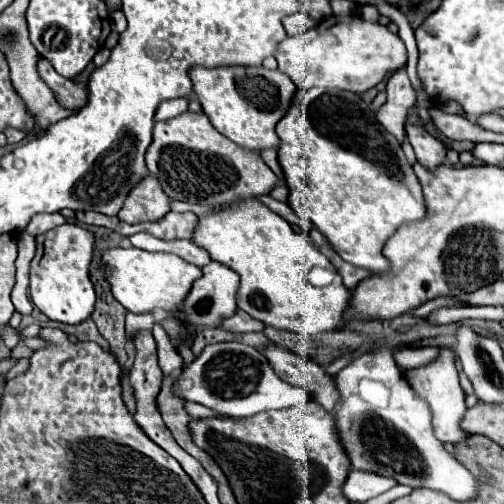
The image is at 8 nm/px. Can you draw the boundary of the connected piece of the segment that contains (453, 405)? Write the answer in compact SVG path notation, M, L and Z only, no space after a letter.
M441 348L441 356L421 368L413 368L411 370L411 388L415 390L415 394L425 400L431 408L431 416L433 416L433 430L435 436L441 442L467 442L471 438L471 434L467 434L461 428L463 416L467 412L467 404L465 404L465 390L459 384L459 376L457 376L457 368L455 368L455 360L451 350Z

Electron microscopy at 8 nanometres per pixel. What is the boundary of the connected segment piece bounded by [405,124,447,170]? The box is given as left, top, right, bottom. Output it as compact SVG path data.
M407 124L405 130L421 166L425 166L427 170L437 170L441 164L447 162L447 148L437 138L433 138L423 126Z

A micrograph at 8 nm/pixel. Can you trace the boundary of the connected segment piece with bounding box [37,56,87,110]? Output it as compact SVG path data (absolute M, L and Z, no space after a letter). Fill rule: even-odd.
M43 56L37 58L37 72L43 78L43 82L53 90L55 100L61 106L65 106L69 110L77 110L77 108L85 106L85 102L87 102L85 84L77 84L69 78L63 78L61 74L55 72L55 68Z

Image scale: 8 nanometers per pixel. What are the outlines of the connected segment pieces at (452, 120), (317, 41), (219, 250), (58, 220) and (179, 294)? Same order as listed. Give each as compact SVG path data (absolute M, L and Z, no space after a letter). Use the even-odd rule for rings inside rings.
M429 108L431 120L433 124L451 140L471 140L471 142L499 142L503 144L503 136L483 130L477 124L471 124L467 118L455 116L455 114L447 114L441 110L433 110Z
M358 15L329 18L305 34L289 36L275 52L279 70L285 72L299 90L309 88L339 88L349 92L365 92L377 86L385 74L407 64L407 50L403 40L385 26L361 20Z
M245 198L227 210L201 216L193 242L205 248L213 260L229 266L241 276L237 306L263 324L299 334L341 332L345 328L351 290L345 288L333 264L307 236L295 232L287 220L271 212L259 200ZM315 266L331 270L335 274L333 282L327 286L313 286L305 280L305 274Z
M43 212L43 214L33 216L25 230L27 230L31 236L39 236L41 232L47 232L47 230L51 230L51 228L55 228L55 226L59 226L59 224L63 224L63 222L65 222L65 218L63 218L59 212L53 212L53 214Z
M113 248L103 254L107 266L107 280L113 296L133 314L153 312L161 308L165 312L179 312L191 286L201 278L201 268L185 262L177 254L169 252L145 252L139 248Z

